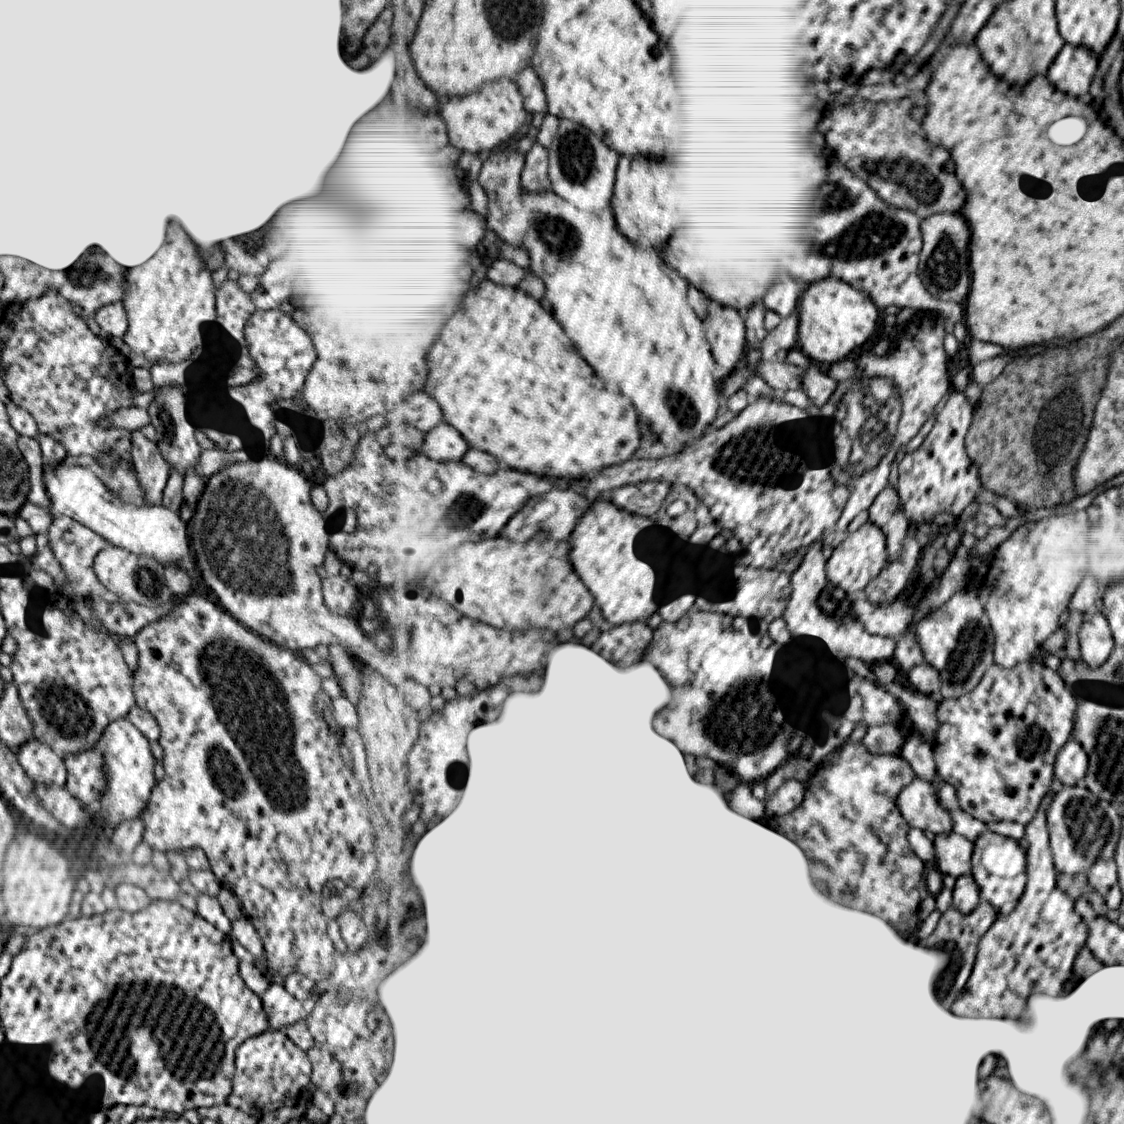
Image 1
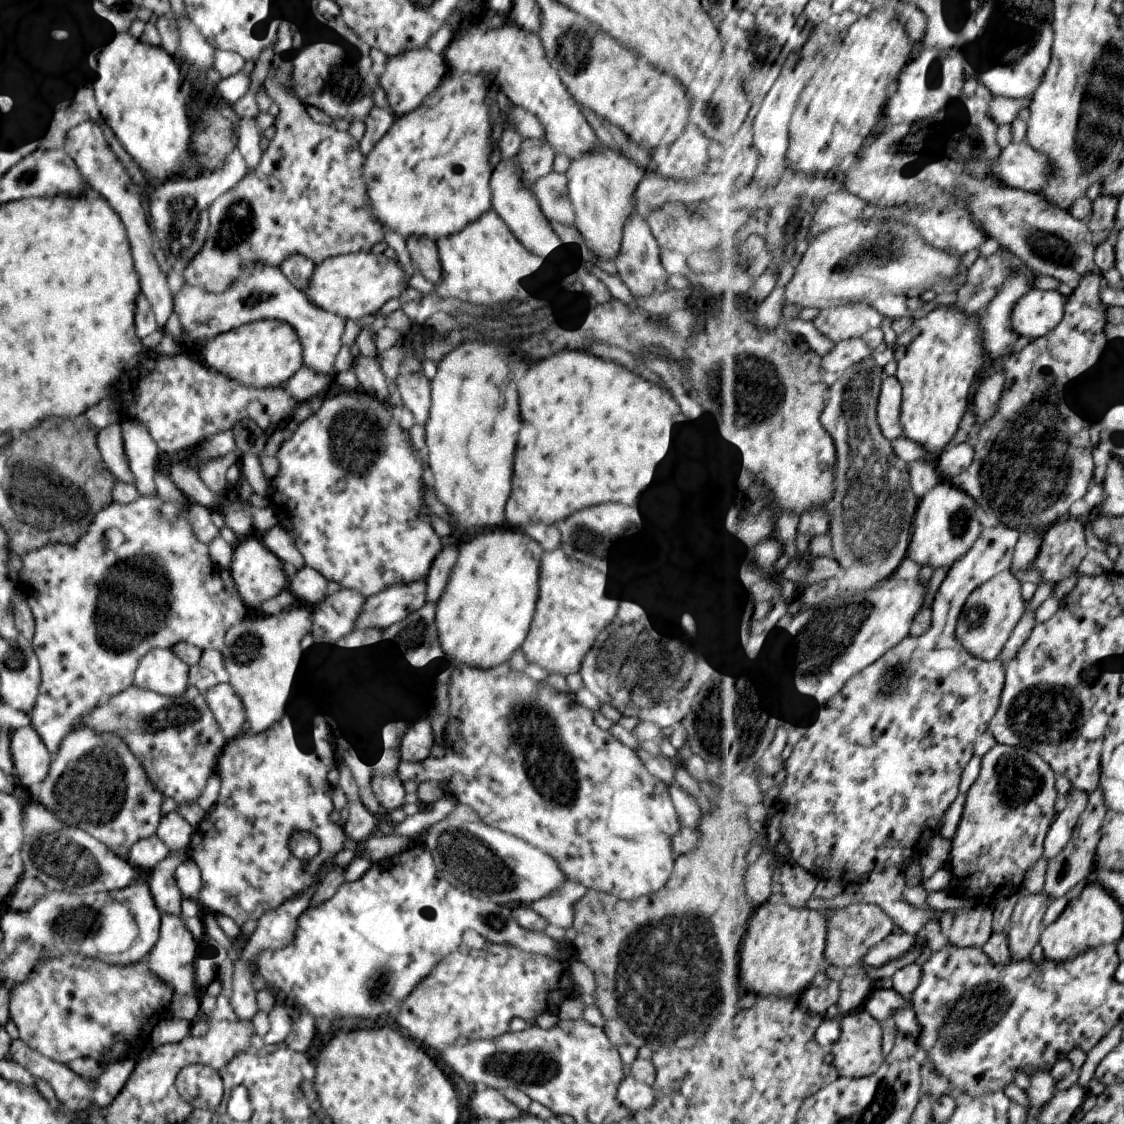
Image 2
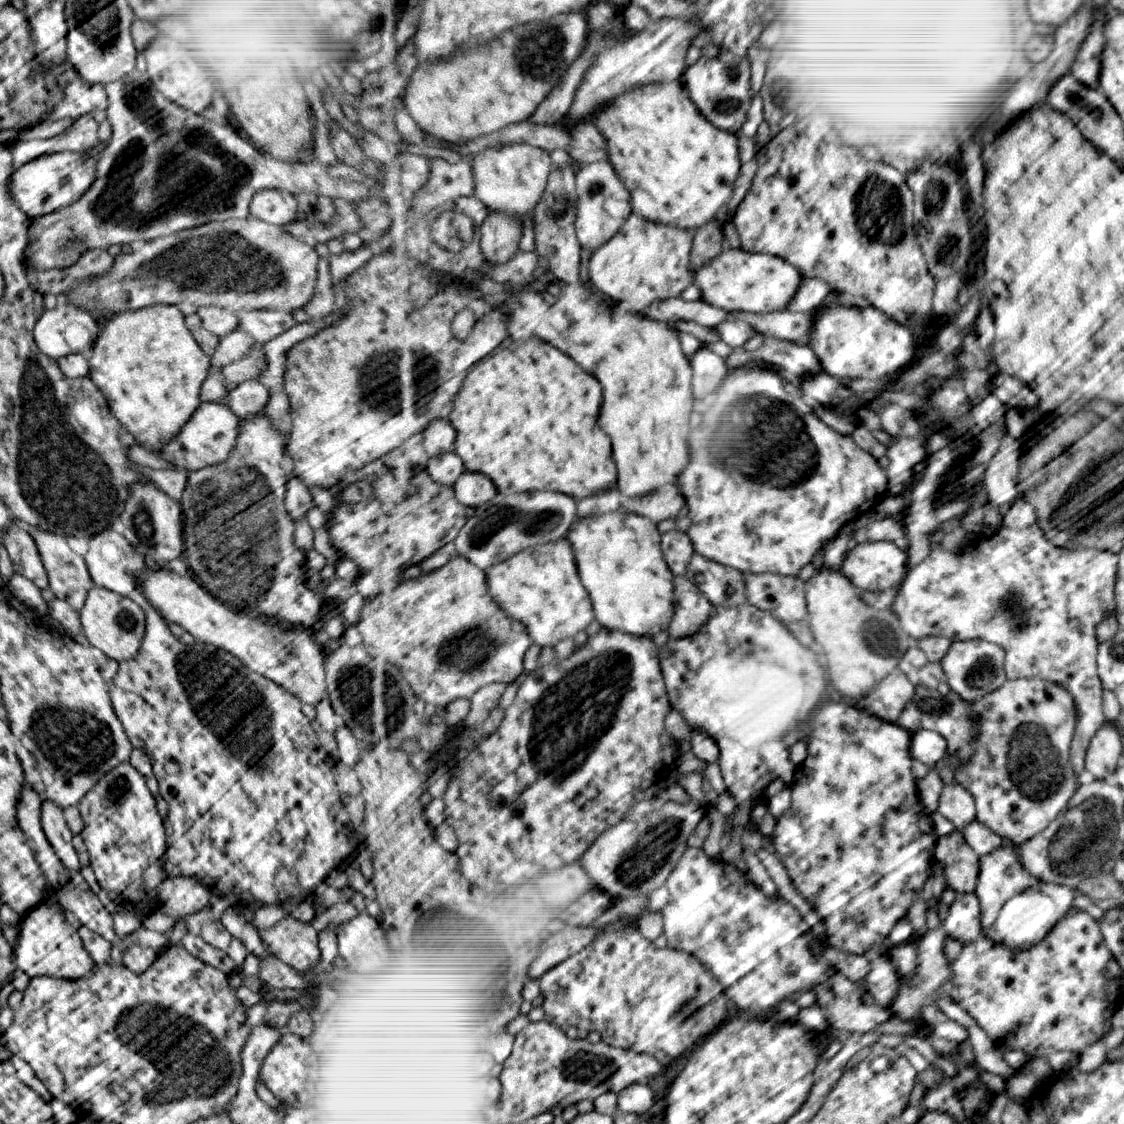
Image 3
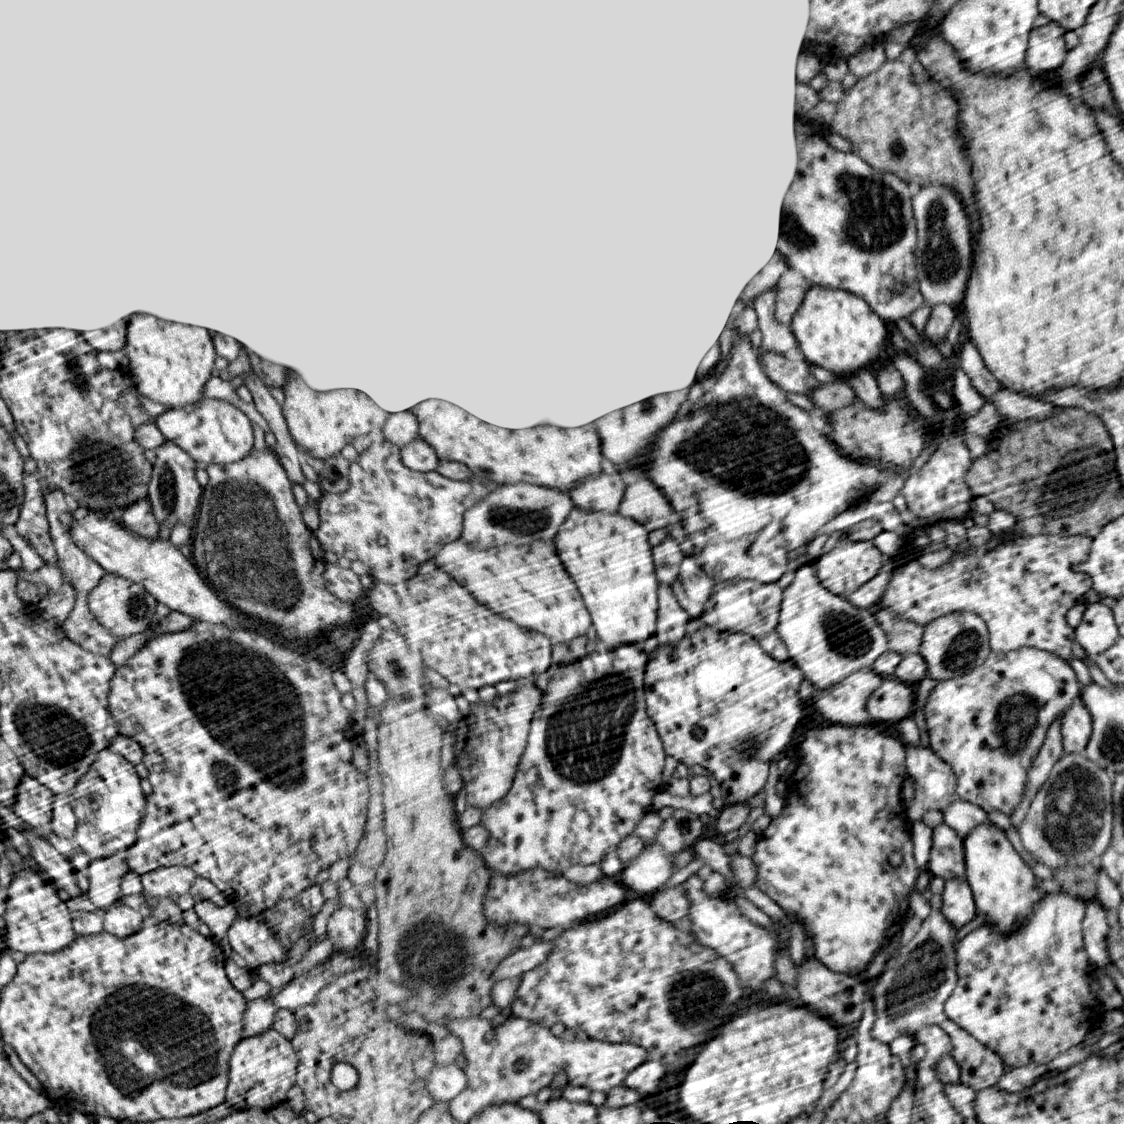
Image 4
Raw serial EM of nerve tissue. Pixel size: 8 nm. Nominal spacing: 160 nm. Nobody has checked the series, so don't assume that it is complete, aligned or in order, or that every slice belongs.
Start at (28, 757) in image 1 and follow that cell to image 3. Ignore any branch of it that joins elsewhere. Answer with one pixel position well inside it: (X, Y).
(53, 825)

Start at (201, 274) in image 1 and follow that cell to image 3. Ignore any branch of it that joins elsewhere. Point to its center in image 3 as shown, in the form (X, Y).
(140, 358)

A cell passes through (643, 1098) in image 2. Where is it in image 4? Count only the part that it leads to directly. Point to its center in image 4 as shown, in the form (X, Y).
(446, 1083)

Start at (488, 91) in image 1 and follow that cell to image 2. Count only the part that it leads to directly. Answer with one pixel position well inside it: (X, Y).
(601, 184)

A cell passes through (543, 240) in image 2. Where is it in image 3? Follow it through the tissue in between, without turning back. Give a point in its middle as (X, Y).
(604, 205)

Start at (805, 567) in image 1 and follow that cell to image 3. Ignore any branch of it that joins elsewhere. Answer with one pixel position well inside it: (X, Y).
(864, 643)

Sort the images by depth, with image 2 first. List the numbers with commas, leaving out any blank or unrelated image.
2, 3, 4, 1

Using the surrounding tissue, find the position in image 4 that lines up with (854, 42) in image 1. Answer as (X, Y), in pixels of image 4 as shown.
(847, 24)

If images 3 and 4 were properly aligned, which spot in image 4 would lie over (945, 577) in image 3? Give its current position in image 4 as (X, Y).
(923, 570)

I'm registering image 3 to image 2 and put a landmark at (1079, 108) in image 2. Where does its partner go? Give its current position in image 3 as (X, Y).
(39, 109)

